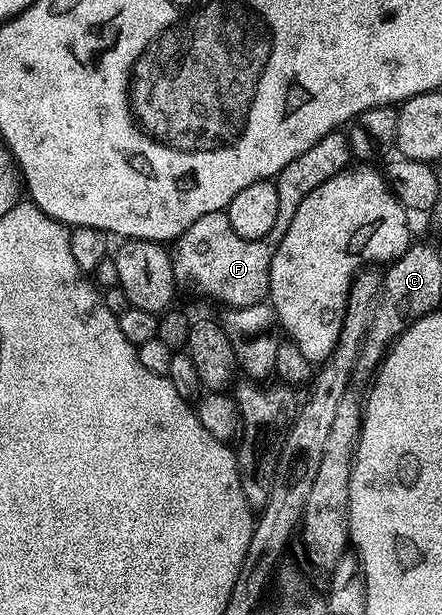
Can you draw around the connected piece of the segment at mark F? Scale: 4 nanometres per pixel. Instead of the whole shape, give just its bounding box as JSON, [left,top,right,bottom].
[171,130,350,307]

